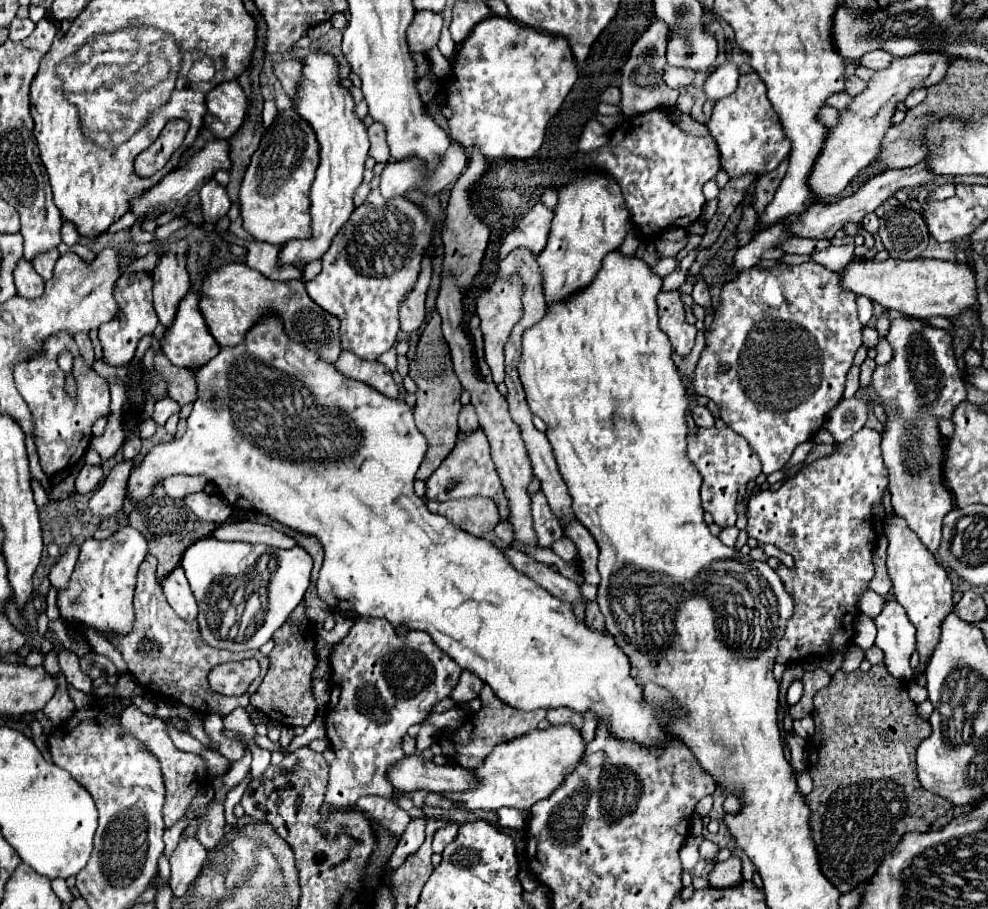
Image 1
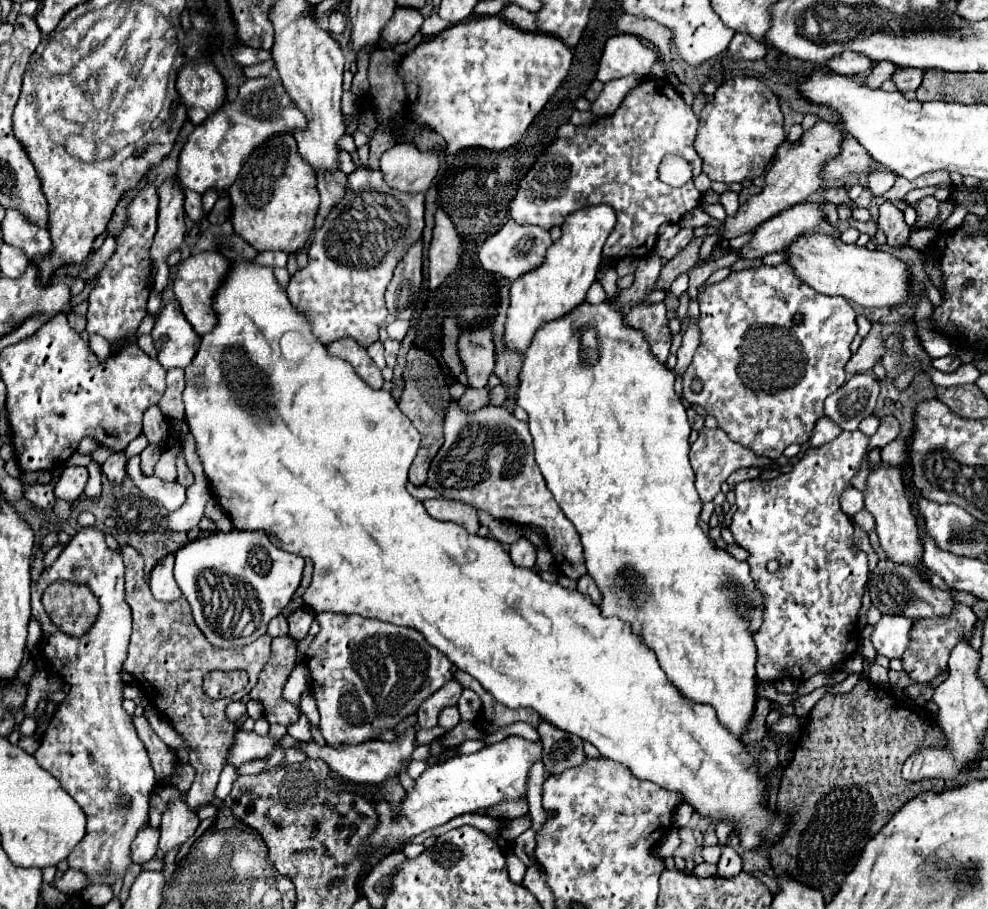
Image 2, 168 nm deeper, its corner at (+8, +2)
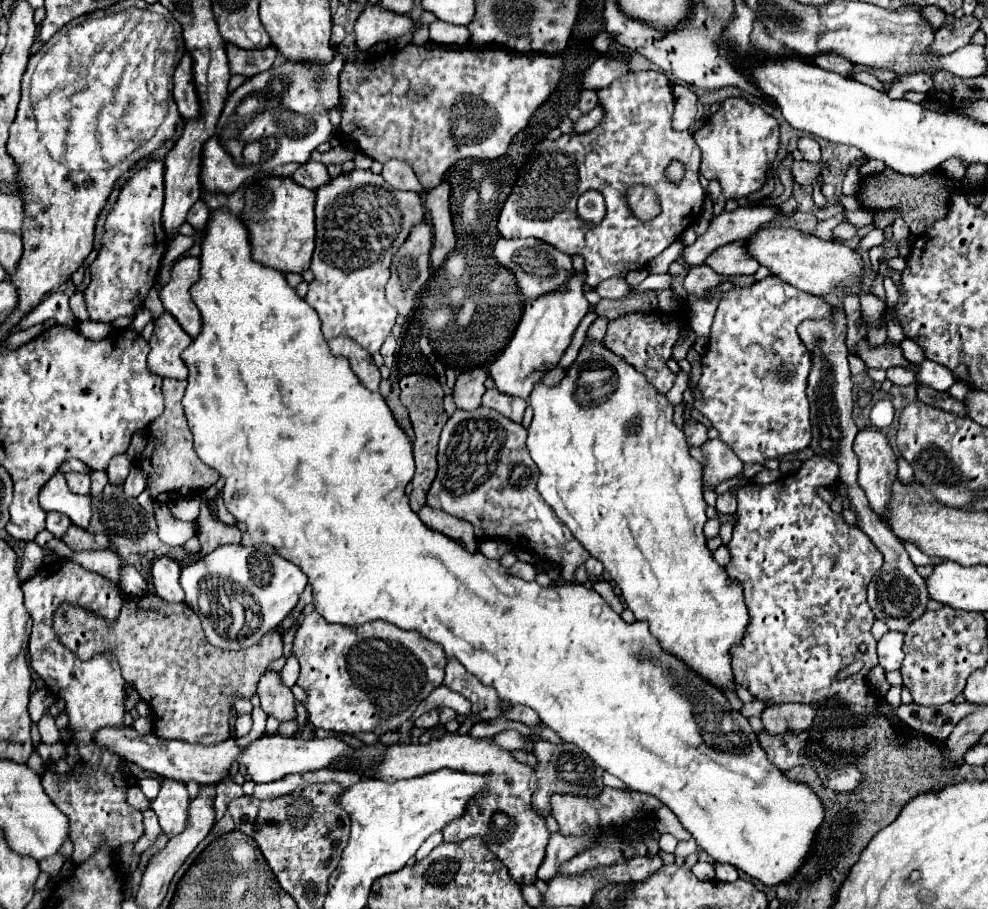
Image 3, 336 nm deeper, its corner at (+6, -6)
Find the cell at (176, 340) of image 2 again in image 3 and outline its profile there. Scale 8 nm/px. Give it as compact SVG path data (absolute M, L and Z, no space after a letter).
M163 312L155 322L153 336L149 340L149 358L147 358L147 368L161 376L161 378L175 378L175 380L185 380L187 378L187 368L181 360L181 352L193 342L187 332L175 322L169 312Z

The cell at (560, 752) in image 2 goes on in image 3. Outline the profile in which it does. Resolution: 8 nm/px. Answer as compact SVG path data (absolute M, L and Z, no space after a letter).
M545 740L535 742L535 756L539 758L537 778L539 778L539 788L533 794L533 808L541 816L551 814L551 796L553 794L569 794L569 796L597 796L605 784L603 784L603 768L599 768L581 748L575 744L551 744Z

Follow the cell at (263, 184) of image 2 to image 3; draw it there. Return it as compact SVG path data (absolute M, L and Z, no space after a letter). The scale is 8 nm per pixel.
M265 176L249 184L245 208L241 212L251 238L253 258L279 272L301 274L311 266L315 248L315 192L297 184L293 178Z

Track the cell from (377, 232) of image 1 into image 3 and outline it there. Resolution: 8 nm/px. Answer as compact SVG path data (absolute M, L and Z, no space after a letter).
M357 168L331 178L327 184L315 190L315 196L317 238L311 262L315 280L309 284L309 294L305 300L319 314L325 340L335 336L349 336L373 354L381 348L397 318L397 310L385 300L385 284L389 280L389 264L393 254L407 240L411 228L423 220L421 196L417 192L395 190L383 180L383 176Z

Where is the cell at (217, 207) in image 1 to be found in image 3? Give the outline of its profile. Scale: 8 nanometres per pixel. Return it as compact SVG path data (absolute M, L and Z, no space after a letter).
M197 200L197 202L191 206L191 210L187 212L187 222L189 222L197 232L201 232L201 230L205 228L207 220L209 220L209 208L205 206L203 200Z

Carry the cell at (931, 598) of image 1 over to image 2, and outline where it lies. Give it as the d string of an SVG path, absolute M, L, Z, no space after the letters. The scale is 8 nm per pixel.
M881 464L875 472L869 474L867 492L863 496L865 496L865 510L871 512L875 518L875 530L877 530L881 548L885 550L887 558L893 560L895 564L905 564L909 568L919 570L919 564L923 558L923 544L921 544L919 526L915 520L901 472Z

